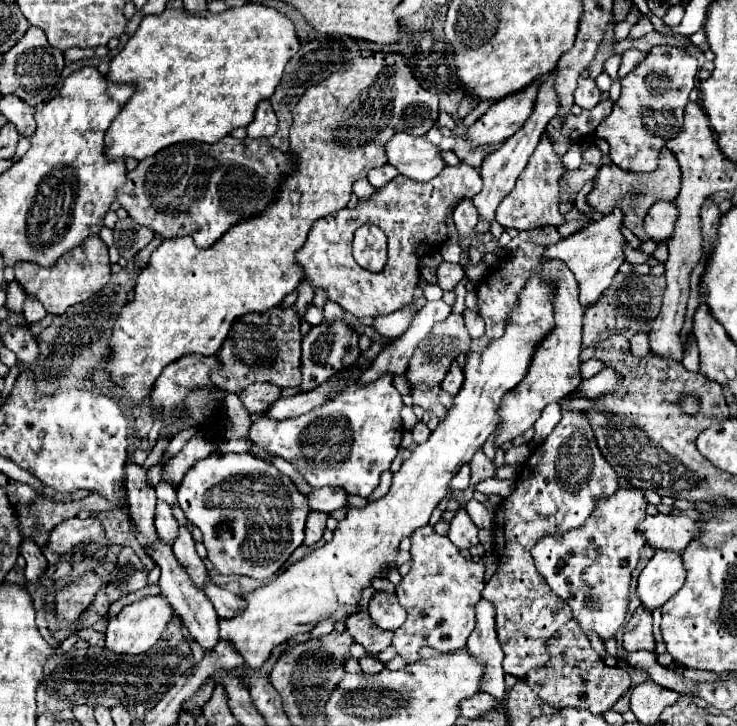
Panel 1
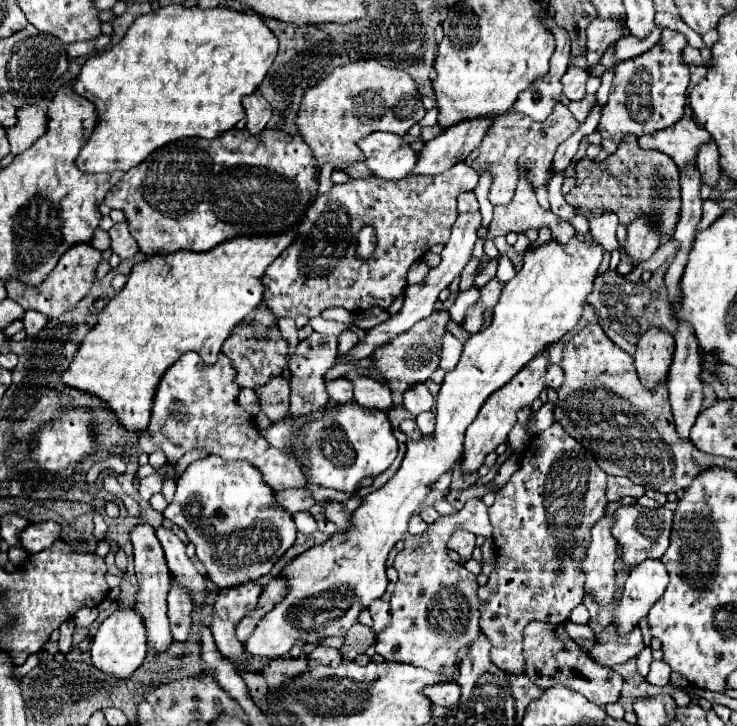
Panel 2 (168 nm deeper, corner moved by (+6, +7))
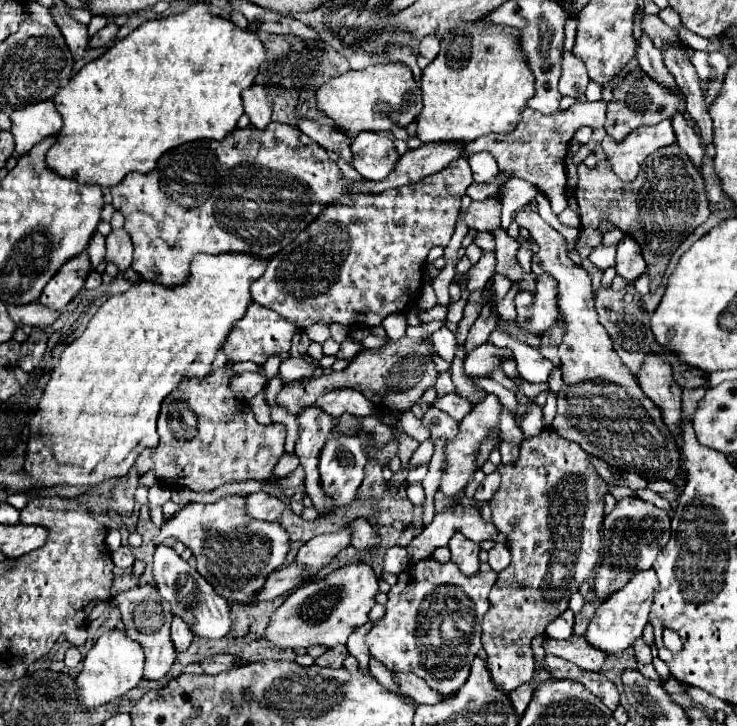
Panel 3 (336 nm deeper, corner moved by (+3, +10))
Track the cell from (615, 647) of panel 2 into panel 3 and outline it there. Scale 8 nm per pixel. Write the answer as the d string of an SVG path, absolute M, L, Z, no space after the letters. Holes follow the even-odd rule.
M576 634L570 636L568 640L548 638L544 642L544 650L554 656L574 662L576 666L580 666L584 670L594 670L594 672L600 672L600 668L604 666L606 658L608 658L608 652L590 646L586 636L576 636Z

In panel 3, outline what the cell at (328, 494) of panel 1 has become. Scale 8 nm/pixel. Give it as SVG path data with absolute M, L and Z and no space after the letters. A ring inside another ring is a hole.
M256 492L256 494L248 496L248 514L252 518L274 522L284 514L284 508L286 508L286 504L280 498L270 496L266 492Z

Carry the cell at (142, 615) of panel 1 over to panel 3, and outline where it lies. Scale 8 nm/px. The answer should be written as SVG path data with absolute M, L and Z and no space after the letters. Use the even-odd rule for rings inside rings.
M118 628L106 630L96 640L92 650L86 654L84 670L76 678L78 698L80 698L82 708L92 710L100 704L106 704L110 700L124 696L130 688L138 686L138 682L142 680L142 674L144 674L144 650L142 650L142 646L136 640L128 638L126 630L118 630Z

